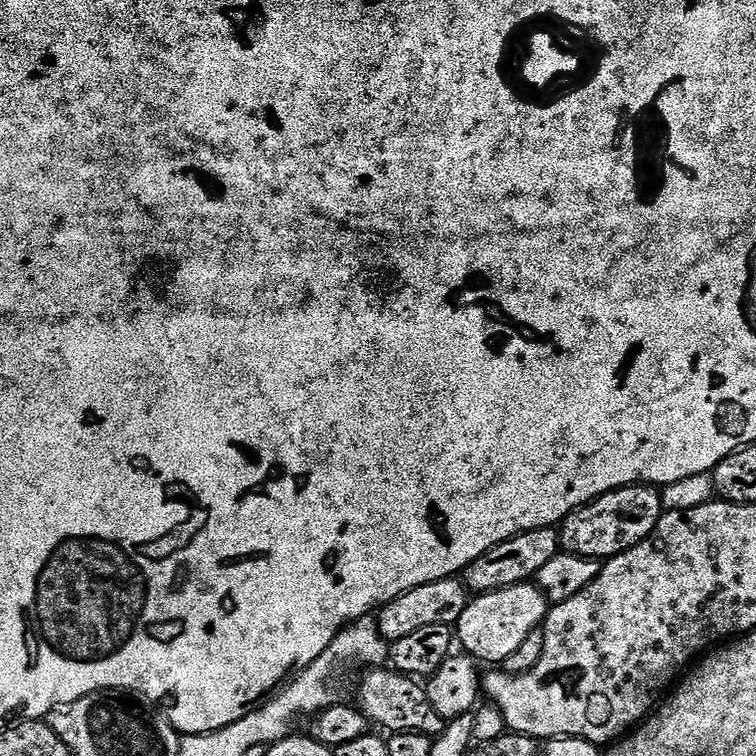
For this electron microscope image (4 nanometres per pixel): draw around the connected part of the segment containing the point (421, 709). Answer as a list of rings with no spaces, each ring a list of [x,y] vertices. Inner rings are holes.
[[[385,668],[366,673],[360,684],[360,693],[357,694],[355,703],[362,715],[375,727],[377,724],[378,727],[385,728],[385,733],[388,734],[420,732],[433,738],[439,736],[446,727],[446,721],[434,710],[427,687],[403,672]]]

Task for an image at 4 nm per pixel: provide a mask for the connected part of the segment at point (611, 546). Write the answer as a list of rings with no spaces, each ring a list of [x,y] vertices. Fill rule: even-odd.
[[[659,487],[615,488],[608,495],[599,496],[591,504],[584,505],[564,519],[558,528],[561,549],[575,556],[607,562],[613,556],[649,539],[665,511],[664,498]]]

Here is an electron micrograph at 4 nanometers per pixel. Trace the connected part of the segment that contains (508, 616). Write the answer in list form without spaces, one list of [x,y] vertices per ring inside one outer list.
[[[532,582],[477,595],[469,599],[466,610],[462,610],[462,618],[454,625],[459,647],[461,644],[464,647],[461,649],[477,662],[485,660],[488,664],[503,665],[510,654],[547,621],[549,607],[542,589]]]

